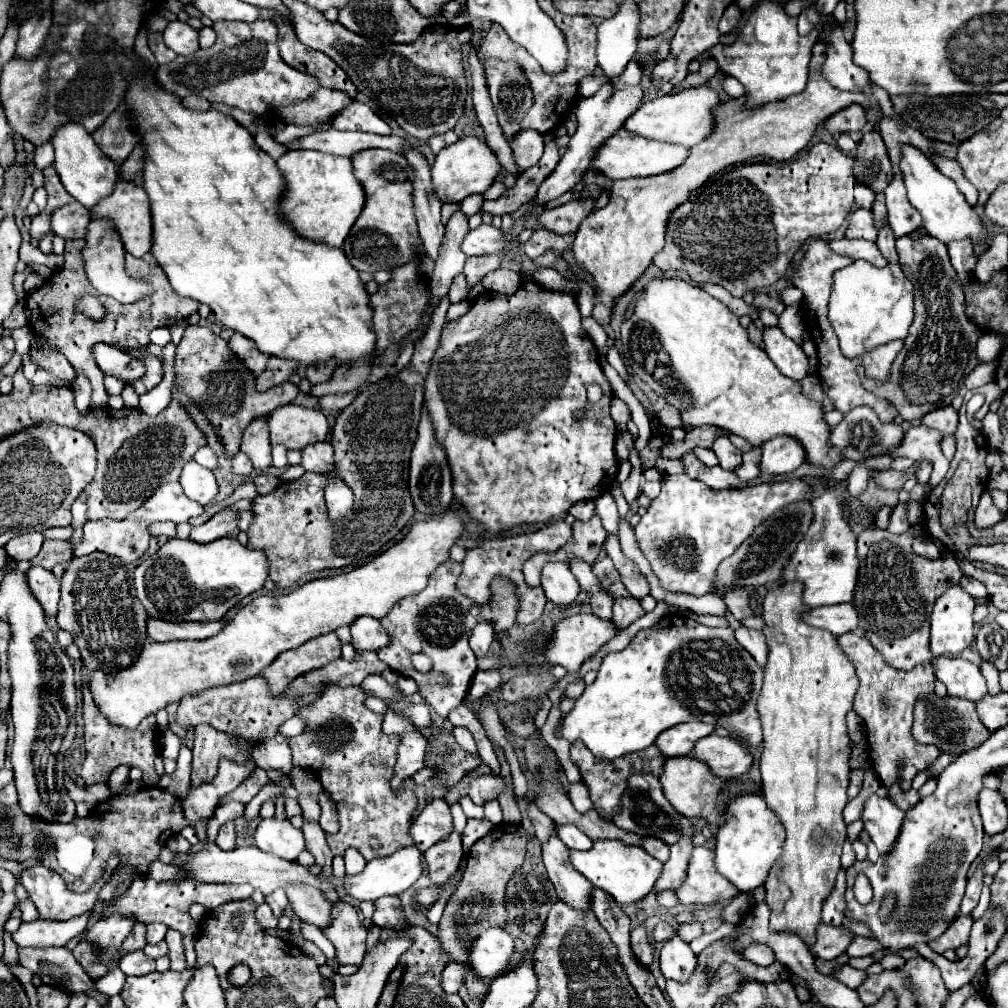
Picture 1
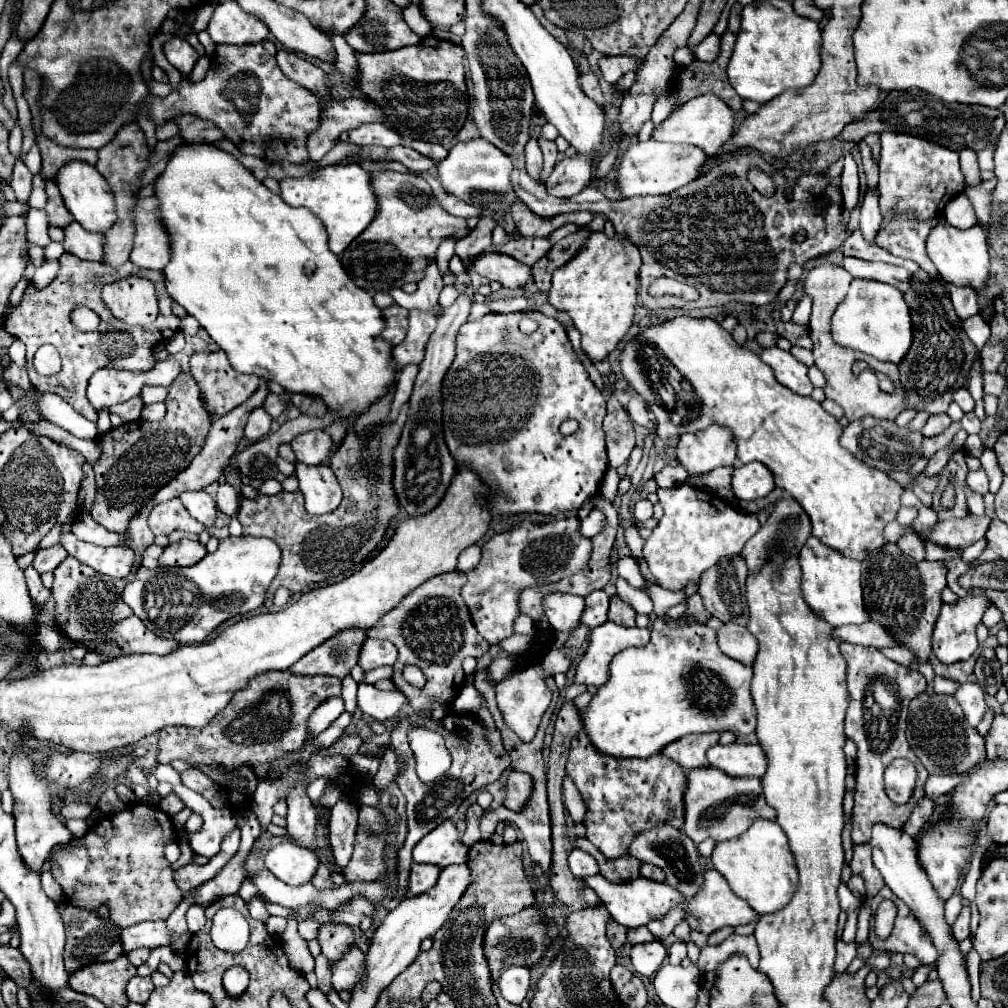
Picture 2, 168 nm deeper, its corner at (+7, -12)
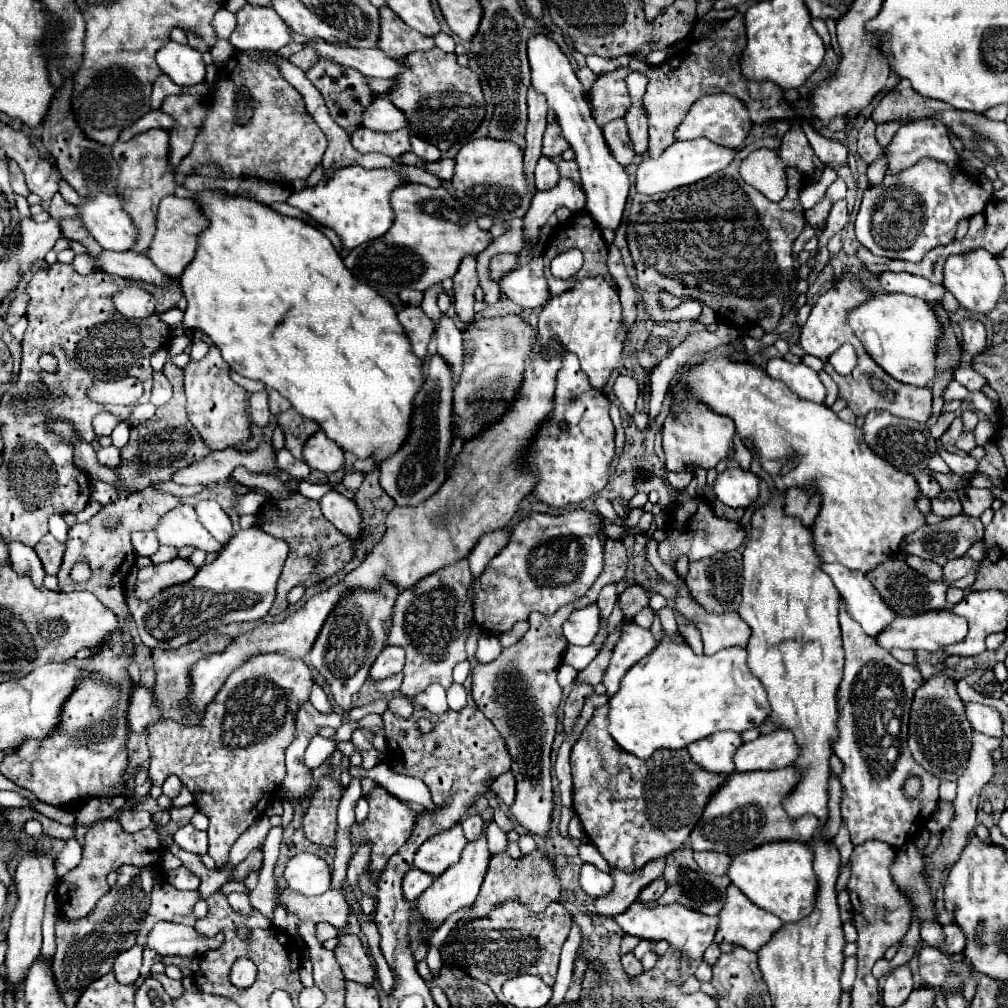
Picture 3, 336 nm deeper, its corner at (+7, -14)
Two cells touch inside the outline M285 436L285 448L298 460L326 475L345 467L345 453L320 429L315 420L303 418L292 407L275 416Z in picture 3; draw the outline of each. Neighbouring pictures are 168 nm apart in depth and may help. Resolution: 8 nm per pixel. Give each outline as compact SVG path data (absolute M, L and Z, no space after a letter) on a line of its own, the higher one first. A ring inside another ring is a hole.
M292 407L275 416L277 426L280 426L285 436L285 448L298 460L303 461L303 449L308 438L320 429L315 420L303 418Z
M318 429L304 445L303 462L310 469L314 468L326 475L334 474L345 467L345 453L334 440L327 438L323 430Z

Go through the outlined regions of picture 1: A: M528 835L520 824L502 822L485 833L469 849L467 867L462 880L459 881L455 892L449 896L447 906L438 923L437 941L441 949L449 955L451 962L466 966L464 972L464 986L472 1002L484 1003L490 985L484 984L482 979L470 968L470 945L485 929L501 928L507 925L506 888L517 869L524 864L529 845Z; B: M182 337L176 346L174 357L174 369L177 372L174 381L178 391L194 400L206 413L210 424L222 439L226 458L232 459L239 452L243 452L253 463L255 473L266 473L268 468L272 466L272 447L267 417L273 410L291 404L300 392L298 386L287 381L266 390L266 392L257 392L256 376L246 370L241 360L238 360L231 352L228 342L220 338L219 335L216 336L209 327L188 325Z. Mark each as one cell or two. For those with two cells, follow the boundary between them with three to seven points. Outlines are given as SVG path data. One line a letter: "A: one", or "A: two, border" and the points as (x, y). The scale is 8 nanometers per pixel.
A: one
B: two, border (266, 417), (264, 415), (258, 416), (242, 431), (239, 443), (240, 451)

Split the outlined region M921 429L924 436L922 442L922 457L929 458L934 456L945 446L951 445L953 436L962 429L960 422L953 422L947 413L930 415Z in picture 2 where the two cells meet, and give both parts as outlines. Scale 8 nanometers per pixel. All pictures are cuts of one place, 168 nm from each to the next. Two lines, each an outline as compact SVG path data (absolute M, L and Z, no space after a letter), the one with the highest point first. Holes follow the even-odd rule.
M947 413L930 415L929 417L926 424L924 424L924 428L921 429L921 434L925 438L942 434L942 432L946 431L946 428L950 427L950 423L953 422Z
M960 422L950 423L950 427L946 428L946 431L938 436L924 438L922 442L922 457L929 458L934 456L936 452L939 452L945 446L951 445L953 436L962 429Z

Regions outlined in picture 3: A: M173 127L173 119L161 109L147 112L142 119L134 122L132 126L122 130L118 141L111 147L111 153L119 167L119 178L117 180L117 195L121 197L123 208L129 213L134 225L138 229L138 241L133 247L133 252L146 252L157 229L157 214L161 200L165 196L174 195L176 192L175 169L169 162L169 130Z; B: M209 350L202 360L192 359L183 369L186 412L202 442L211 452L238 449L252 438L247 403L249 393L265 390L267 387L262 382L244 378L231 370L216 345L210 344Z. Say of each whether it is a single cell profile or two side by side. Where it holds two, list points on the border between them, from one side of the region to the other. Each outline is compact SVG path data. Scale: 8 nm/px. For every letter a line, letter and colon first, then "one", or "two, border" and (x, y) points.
A: two, border (168, 130), (162, 127), (152, 127), (141, 133), (139, 132), (127, 140), (118, 139)
B: two, border (231, 370), (230, 377), (249, 392)

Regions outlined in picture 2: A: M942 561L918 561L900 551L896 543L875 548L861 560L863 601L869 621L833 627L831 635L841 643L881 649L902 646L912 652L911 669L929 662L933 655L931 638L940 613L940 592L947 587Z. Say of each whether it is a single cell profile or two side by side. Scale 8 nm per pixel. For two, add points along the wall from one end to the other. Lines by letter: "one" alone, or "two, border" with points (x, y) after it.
A: two, border (869, 621), (879, 623), (896, 641), (897, 645)

